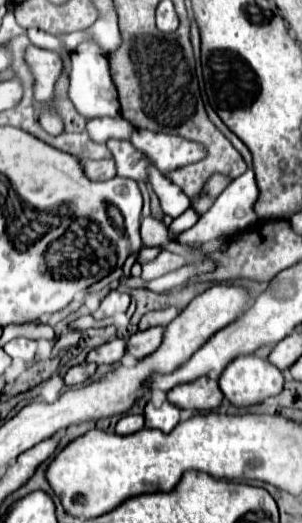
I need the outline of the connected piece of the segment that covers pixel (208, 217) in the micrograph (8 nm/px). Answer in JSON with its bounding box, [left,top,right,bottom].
[176,169,258,244]

